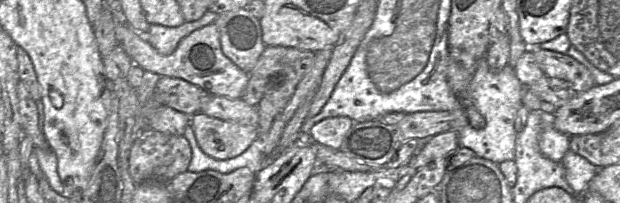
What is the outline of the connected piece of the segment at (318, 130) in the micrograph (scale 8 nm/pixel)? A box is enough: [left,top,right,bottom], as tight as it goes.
[309,116,353,150]

